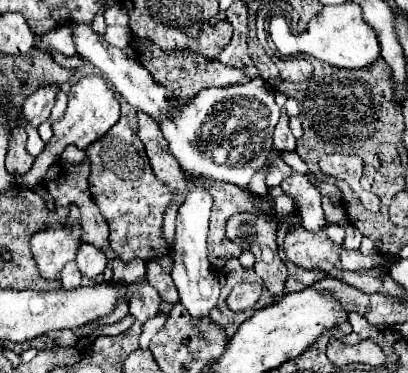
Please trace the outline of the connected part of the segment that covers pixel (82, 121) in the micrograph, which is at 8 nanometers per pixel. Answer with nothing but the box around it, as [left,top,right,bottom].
[18,75,120,189]

